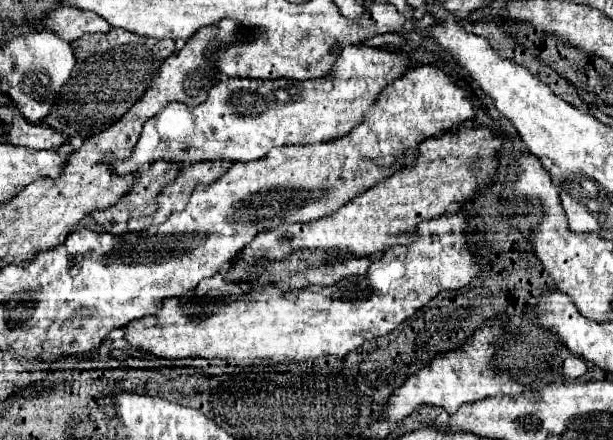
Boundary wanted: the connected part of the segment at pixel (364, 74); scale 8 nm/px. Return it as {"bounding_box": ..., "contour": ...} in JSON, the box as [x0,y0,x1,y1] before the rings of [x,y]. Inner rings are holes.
{"bounding_box":[104,46,408,176],"contour":[[[348,46],[348,48],[344,48],[344,50],[338,54],[336,62],[332,64],[332,74],[326,74],[326,76],[322,76],[322,78],[310,78],[310,80],[290,80],[290,78],[288,78],[288,80],[226,78],[226,80],[216,82],[216,84],[210,88],[206,102],[202,102],[202,104],[198,104],[198,106],[186,106],[184,102],[168,102],[168,104],[160,110],[160,114],[152,116],[152,118],[144,124],[142,134],[140,134],[140,138],[138,138],[136,146],[132,148],[130,158],[120,160],[120,158],[116,158],[114,154],[106,154],[106,156],[104,156],[104,164],[106,164],[106,166],[114,172],[114,174],[124,176],[124,174],[138,172],[142,166],[152,164],[152,162],[156,162],[156,160],[176,162],[176,164],[182,164],[182,166],[190,166],[190,164],[194,164],[194,162],[216,162],[216,160],[226,160],[226,162],[236,162],[236,160],[252,160],[246,162],[256,162],[258,158],[264,158],[264,156],[266,156],[266,154],[270,154],[272,150],[280,150],[280,148],[284,148],[284,146],[320,144],[320,142],[326,142],[328,140],[332,140],[332,138],[340,138],[342,134],[348,134],[348,130],[352,130],[352,126],[356,126],[356,122],[362,122],[366,108],[368,108],[368,106],[370,106],[376,98],[378,98],[380,90],[382,90],[386,84],[390,84],[390,82],[394,82],[396,78],[400,78],[406,70],[408,70],[408,60],[406,60],[404,56],[400,56],[400,54],[390,54],[390,52],[386,52],[386,50],[380,50],[380,48],[368,48],[368,46]]]}

